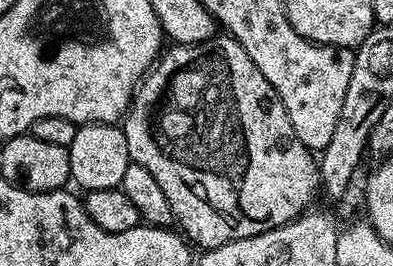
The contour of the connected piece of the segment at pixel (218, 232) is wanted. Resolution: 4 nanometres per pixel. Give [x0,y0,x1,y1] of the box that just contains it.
[122,34,321,250]

